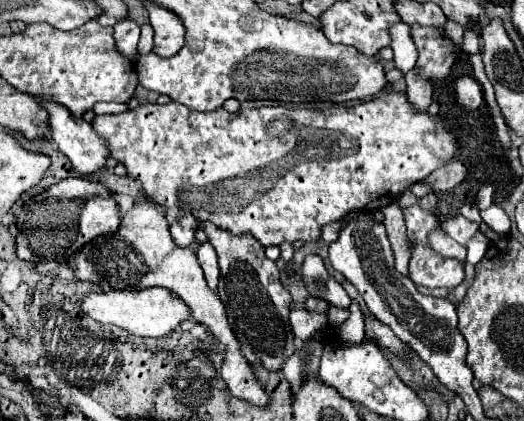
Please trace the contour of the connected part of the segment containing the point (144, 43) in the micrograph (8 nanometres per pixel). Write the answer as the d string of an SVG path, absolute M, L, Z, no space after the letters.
M145 25L141 29L141 39L139 39L139 53L145 55L145 53L151 53L153 49L153 29L149 25Z

